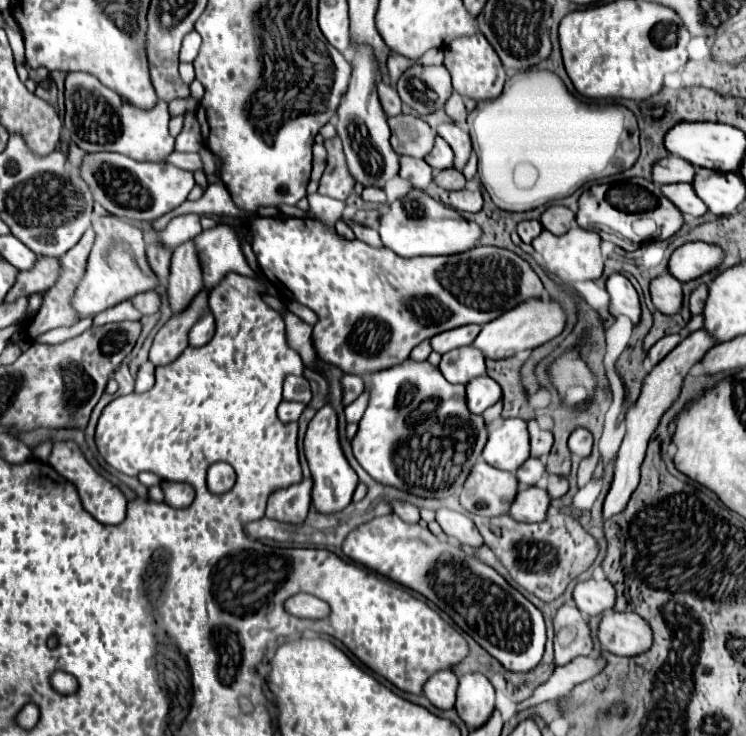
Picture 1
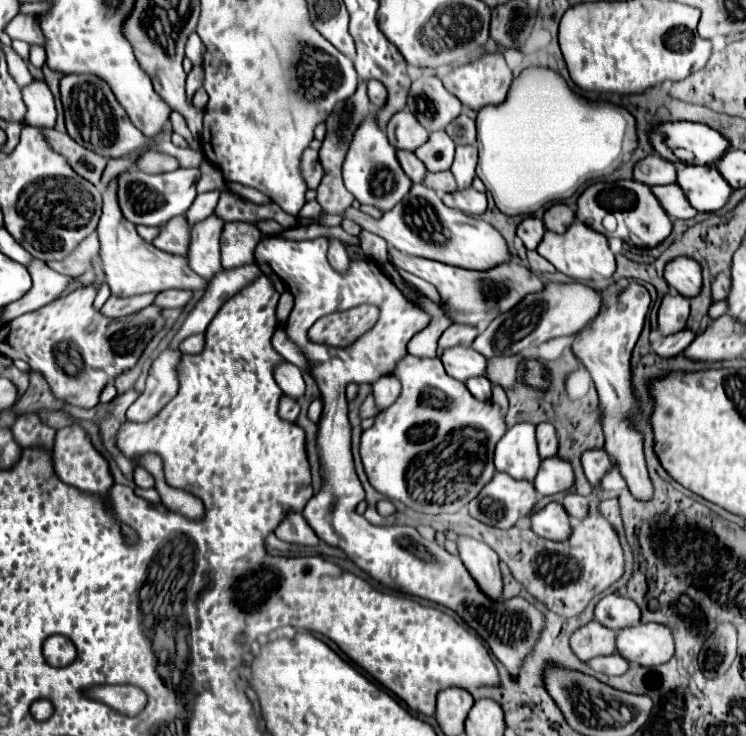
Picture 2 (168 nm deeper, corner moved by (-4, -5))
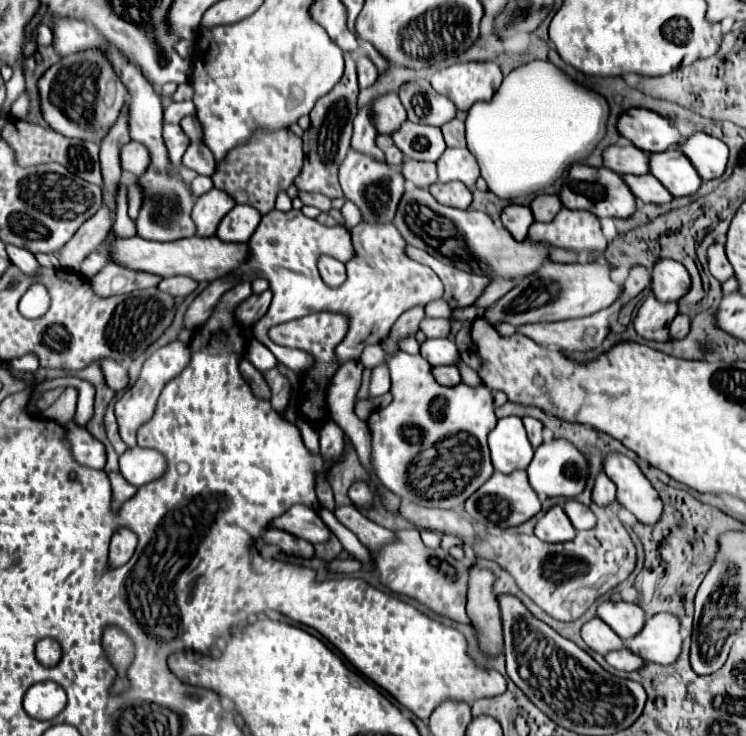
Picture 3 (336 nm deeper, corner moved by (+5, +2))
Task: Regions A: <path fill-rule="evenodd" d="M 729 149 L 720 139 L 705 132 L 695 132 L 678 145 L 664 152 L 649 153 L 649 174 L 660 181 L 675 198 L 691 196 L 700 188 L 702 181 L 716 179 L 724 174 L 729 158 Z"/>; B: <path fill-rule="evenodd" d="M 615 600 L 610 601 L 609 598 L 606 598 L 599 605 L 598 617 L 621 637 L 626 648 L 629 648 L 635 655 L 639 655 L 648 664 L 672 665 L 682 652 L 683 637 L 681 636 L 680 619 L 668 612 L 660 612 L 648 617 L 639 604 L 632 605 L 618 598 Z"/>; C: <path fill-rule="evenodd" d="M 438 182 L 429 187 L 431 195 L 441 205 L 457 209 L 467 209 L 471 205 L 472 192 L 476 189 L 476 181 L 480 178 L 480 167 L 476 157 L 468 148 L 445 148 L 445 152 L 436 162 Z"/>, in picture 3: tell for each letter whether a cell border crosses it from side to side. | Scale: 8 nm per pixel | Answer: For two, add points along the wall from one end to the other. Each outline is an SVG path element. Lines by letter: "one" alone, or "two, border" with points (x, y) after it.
A: two, border (678, 148), (691, 164), (702, 180)
B: two, border (648, 617), (642, 629), (625, 643)
C: two, border (438, 182), (458, 180), (472, 191)

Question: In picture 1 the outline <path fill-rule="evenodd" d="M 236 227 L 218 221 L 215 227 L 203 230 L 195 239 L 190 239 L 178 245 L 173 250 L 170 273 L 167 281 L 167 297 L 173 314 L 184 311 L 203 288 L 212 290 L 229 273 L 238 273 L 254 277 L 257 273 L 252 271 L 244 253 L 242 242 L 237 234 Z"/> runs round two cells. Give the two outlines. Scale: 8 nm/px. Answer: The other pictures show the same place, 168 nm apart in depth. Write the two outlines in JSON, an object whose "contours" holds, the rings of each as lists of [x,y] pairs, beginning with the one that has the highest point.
{"contours":[[[[218,221],[215,227],[195,237],[203,269],[203,288],[212,290],[229,273],[254,277],[244,253],[236,227]]],[[[195,239],[185,241],[173,250],[166,285],[173,314],[184,311],[199,291],[203,290],[203,269]]]]}

